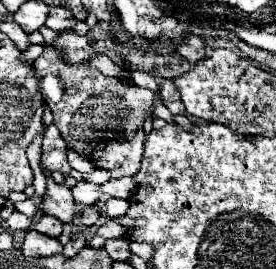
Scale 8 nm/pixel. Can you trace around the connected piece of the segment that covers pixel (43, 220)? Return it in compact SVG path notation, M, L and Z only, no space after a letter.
M43 214L43 216L35 222L33 228L39 230L39 232L43 232L43 234L47 234L47 236L57 238L59 232L61 232L61 226L63 226L63 222L59 222L55 216L47 216L47 214Z

